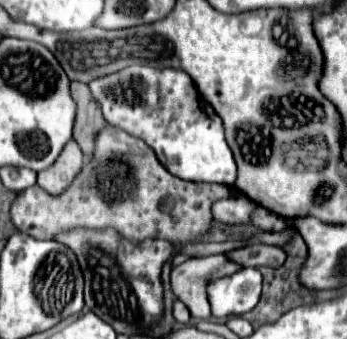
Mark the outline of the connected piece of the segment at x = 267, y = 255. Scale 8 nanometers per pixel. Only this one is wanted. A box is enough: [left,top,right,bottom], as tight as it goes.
[226,245,286,267]

